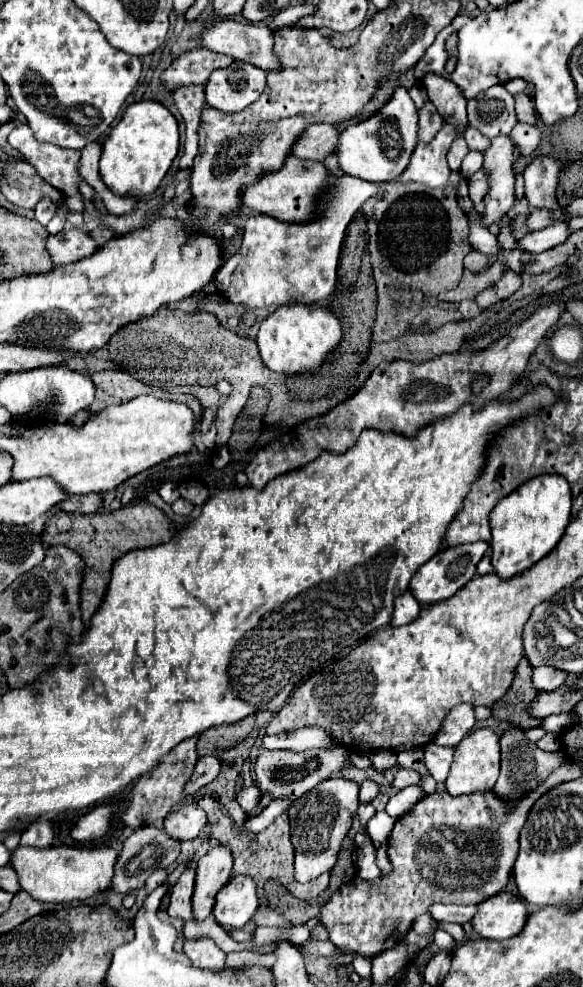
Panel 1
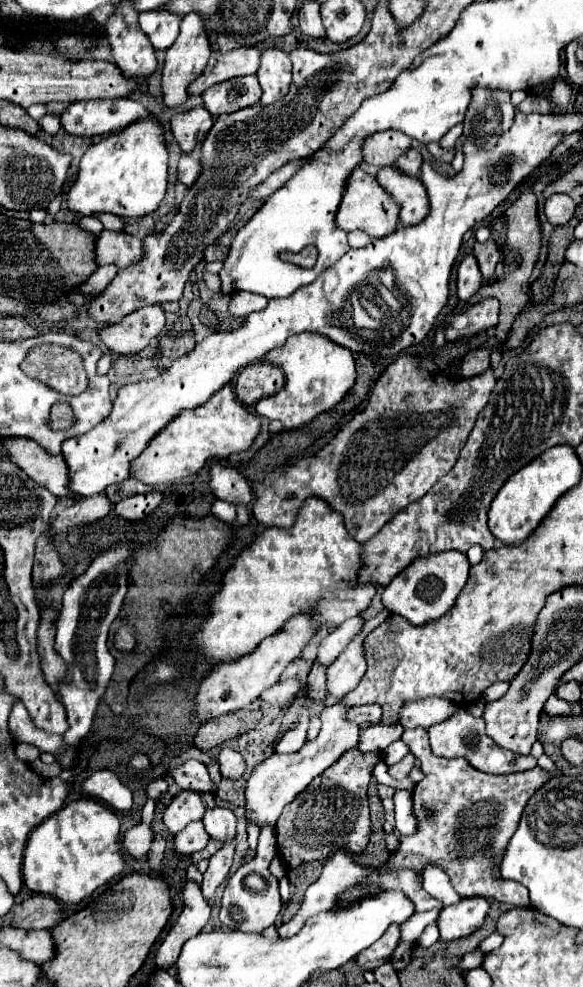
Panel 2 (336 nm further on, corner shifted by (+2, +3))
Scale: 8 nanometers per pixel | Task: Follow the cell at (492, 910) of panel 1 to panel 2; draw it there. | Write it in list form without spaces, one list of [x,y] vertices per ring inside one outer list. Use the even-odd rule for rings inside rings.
[[[467,897],[457,905],[443,907],[437,917],[439,939],[453,941],[471,935],[483,925],[483,919],[489,911],[489,901],[485,897]]]

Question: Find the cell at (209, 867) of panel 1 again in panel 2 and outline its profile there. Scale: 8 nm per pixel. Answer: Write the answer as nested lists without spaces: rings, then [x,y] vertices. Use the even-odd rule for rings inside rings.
[[[223,807],[207,809],[201,821],[205,825],[205,831],[211,835],[211,839],[217,839],[221,843],[235,839],[237,819],[235,819],[231,809],[223,809]]]

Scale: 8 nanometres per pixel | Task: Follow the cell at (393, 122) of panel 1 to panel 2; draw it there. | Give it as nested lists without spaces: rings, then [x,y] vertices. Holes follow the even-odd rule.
[[[383,167],[377,173],[377,181],[381,181],[381,187],[399,201],[399,219],[403,225],[419,225],[429,215],[429,197],[419,179],[405,177],[405,173],[397,173],[393,167]]]

